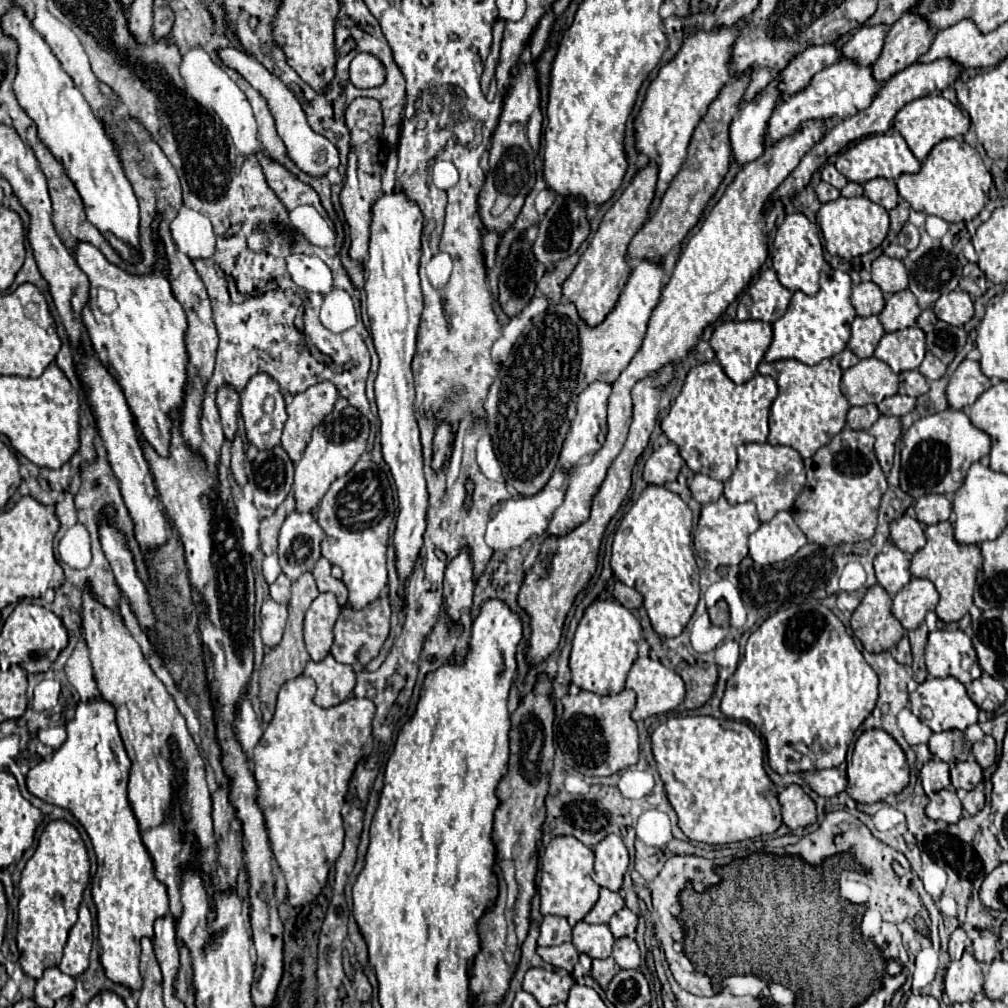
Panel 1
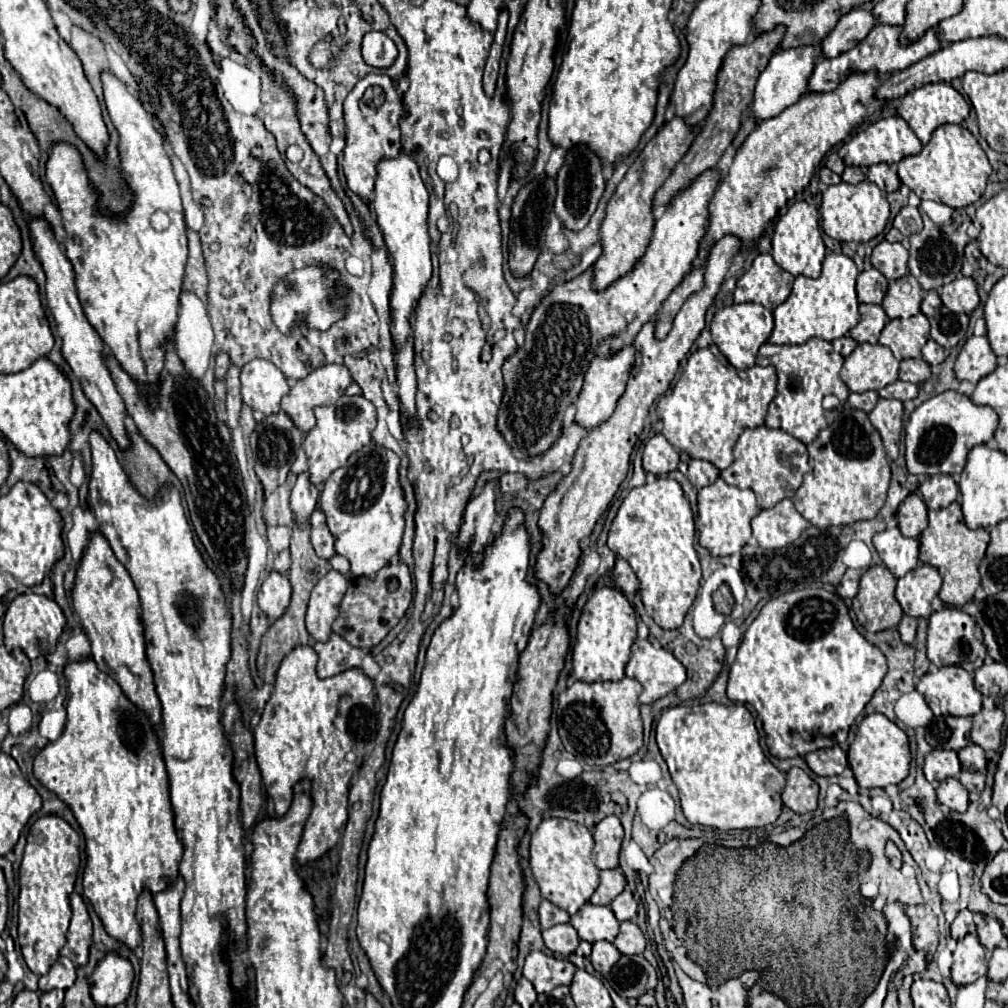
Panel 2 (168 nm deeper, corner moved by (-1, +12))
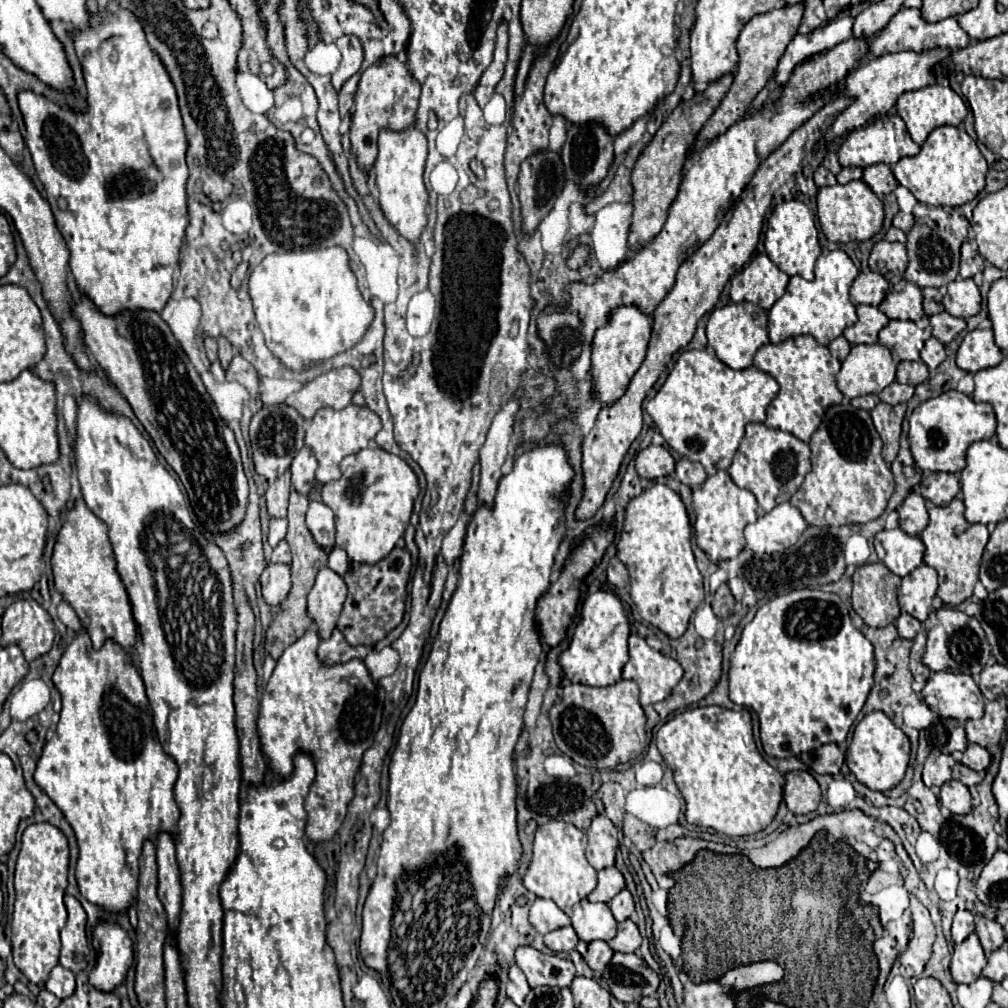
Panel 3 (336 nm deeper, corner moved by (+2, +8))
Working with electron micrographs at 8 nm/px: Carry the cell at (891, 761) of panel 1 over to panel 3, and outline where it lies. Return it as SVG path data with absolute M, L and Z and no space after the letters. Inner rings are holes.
M870 712L858 722L852 744L846 750L846 764L858 782L868 786L870 790L892 790L896 784L902 782L908 760L910 740L900 728L894 726L894 722L888 716L884 716L884 712Z

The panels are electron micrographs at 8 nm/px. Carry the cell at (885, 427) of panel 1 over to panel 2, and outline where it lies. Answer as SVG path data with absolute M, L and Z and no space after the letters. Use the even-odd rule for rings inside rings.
M879 400L869 414L871 424L883 438L889 460L895 460L899 454L899 440L903 430L903 402L901 400Z

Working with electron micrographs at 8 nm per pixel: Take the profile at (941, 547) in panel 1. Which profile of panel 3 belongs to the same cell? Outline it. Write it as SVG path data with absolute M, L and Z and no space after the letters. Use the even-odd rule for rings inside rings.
M954 498L946 506L930 508L930 524L920 534L926 544L924 562L938 572L938 598L948 606L958 606L972 596L972 588L978 580L978 568L984 546L988 542L988 528L984 524L970 524L964 518L964 502Z

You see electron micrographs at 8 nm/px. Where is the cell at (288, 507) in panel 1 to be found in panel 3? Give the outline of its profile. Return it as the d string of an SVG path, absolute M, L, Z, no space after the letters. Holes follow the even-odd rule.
M286 472L280 480L272 482L266 490L266 508L272 518L284 518L288 510L288 494L290 494L290 472Z

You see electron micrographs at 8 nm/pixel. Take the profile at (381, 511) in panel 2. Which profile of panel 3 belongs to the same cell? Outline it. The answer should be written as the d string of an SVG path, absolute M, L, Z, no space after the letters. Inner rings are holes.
M366 448L342 460L342 478L328 482L322 488L322 502L336 514L336 546L348 552L352 562L376 564L392 552L402 538L414 498L420 492L418 476L400 458L382 448Z

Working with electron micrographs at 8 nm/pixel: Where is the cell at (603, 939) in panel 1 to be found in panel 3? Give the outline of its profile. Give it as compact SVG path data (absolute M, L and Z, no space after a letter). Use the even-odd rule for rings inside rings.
M580 900L572 912L572 926L584 942L592 940L610 940L616 936L616 918L604 902Z

